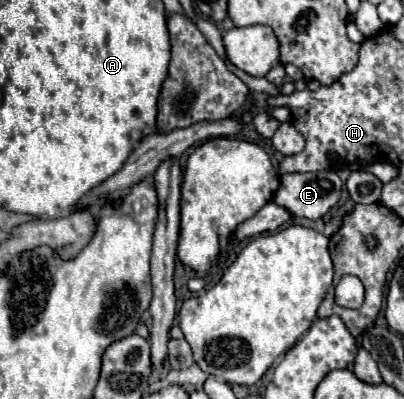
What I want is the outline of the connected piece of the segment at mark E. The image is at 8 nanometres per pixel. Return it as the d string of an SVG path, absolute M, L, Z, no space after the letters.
M334 170L324 172L294 172L280 178L274 202L294 216L320 218L340 198L342 182Z

